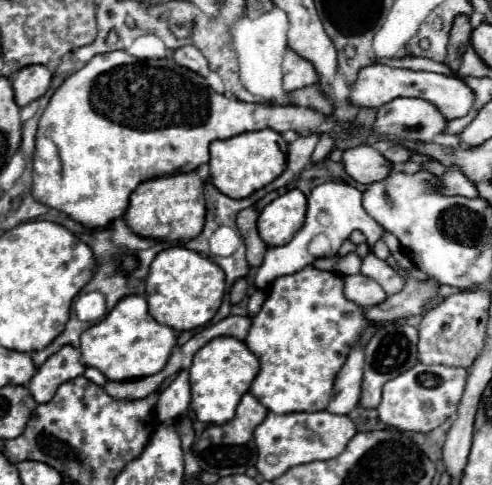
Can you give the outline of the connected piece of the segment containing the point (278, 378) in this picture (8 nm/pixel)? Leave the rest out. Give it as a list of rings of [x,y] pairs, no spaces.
[[[309,266],[301,272],[277,278],[269,286],[269,296],[261,312],[251,320],[251,328],[245,338],[249,350],[261,362],[261,370],[255,376],[249,392],[253,392],[253,396],[257,396],[257,400],[275,414],[325,410],[331,400],[335,374],[345,362],[349,346],[353,346],[357,336],[361,336],[361,328],[365,328],[367,324],[369,322],[365,320],[365,316],[361,316],[361,308],[345,300],[339,276]]]

